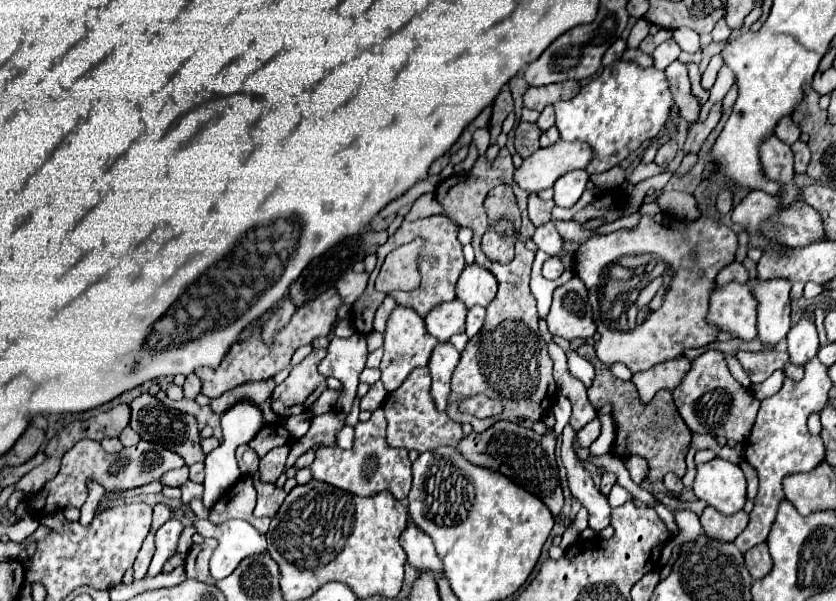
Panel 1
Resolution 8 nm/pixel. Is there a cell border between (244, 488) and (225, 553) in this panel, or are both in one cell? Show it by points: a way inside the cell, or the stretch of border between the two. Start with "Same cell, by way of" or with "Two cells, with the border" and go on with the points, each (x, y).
Two cells, with the border (207, 519), (214, 525), (236, 519), (248, 521), (262, 535), (266, 536)

